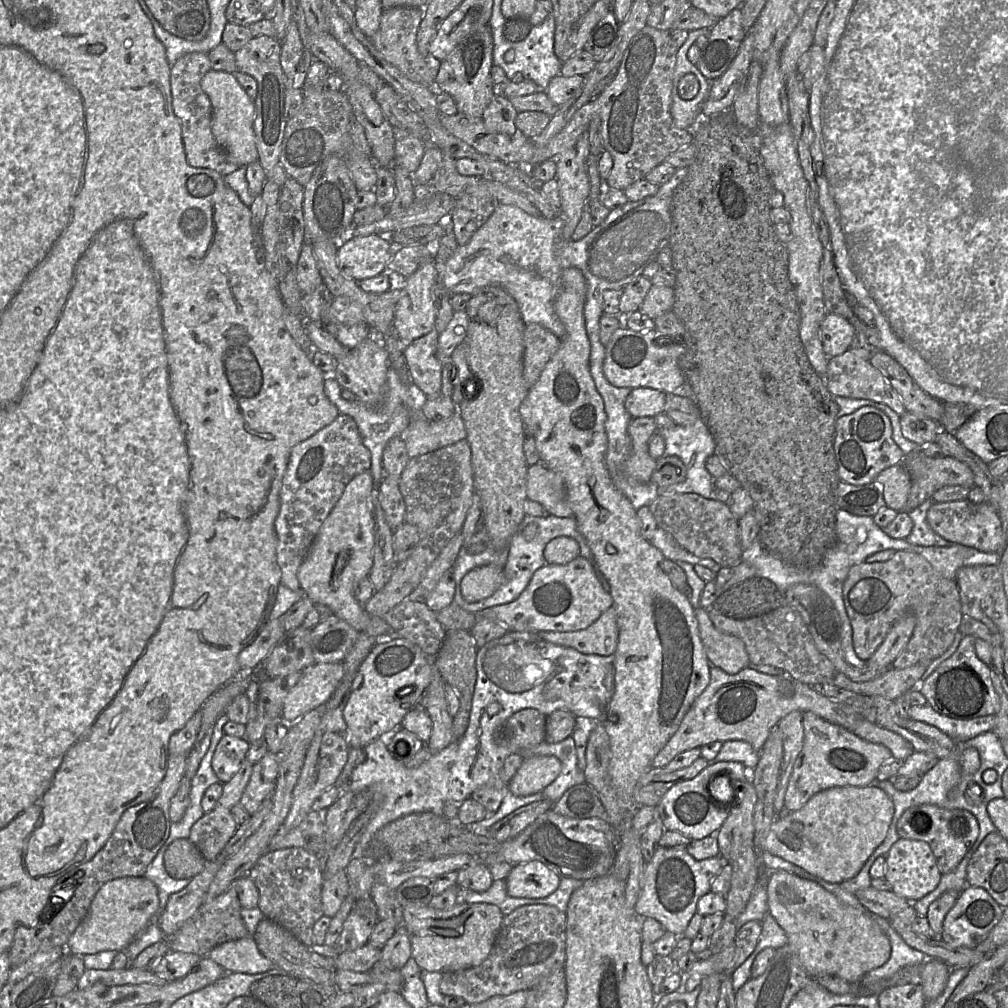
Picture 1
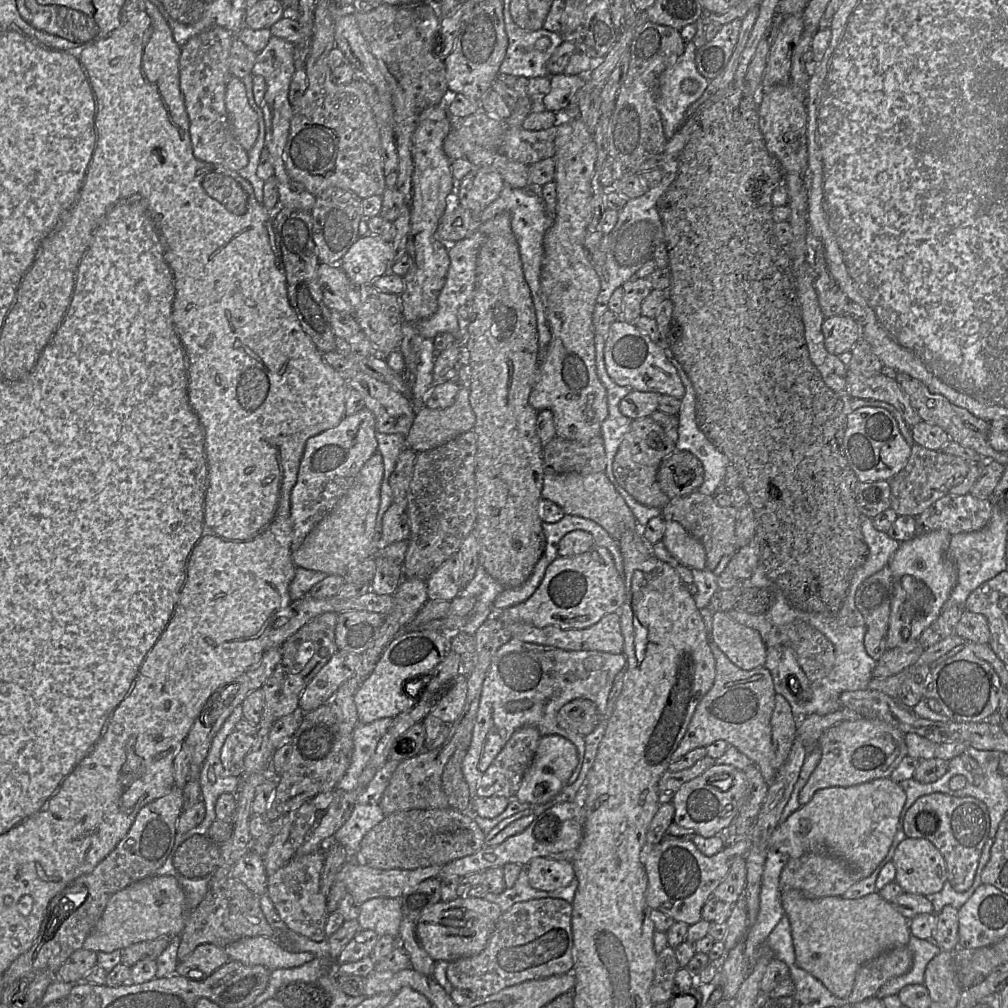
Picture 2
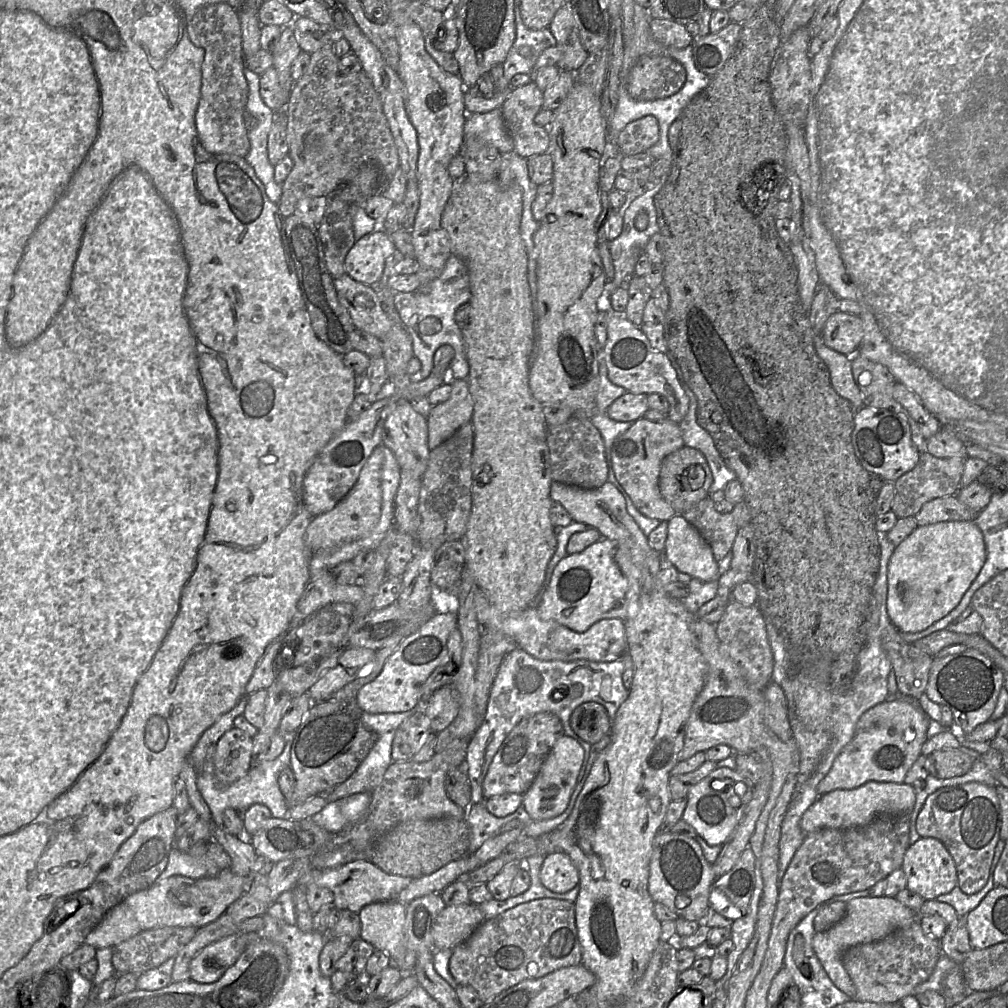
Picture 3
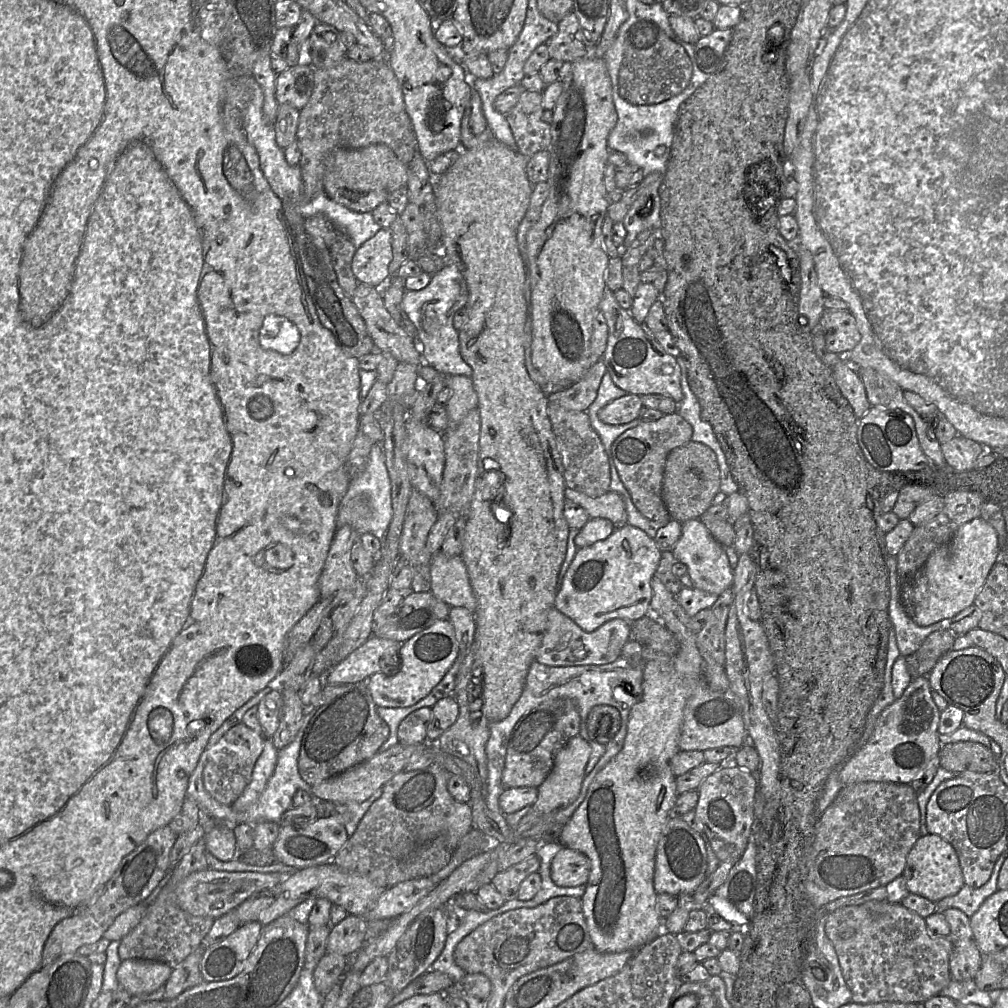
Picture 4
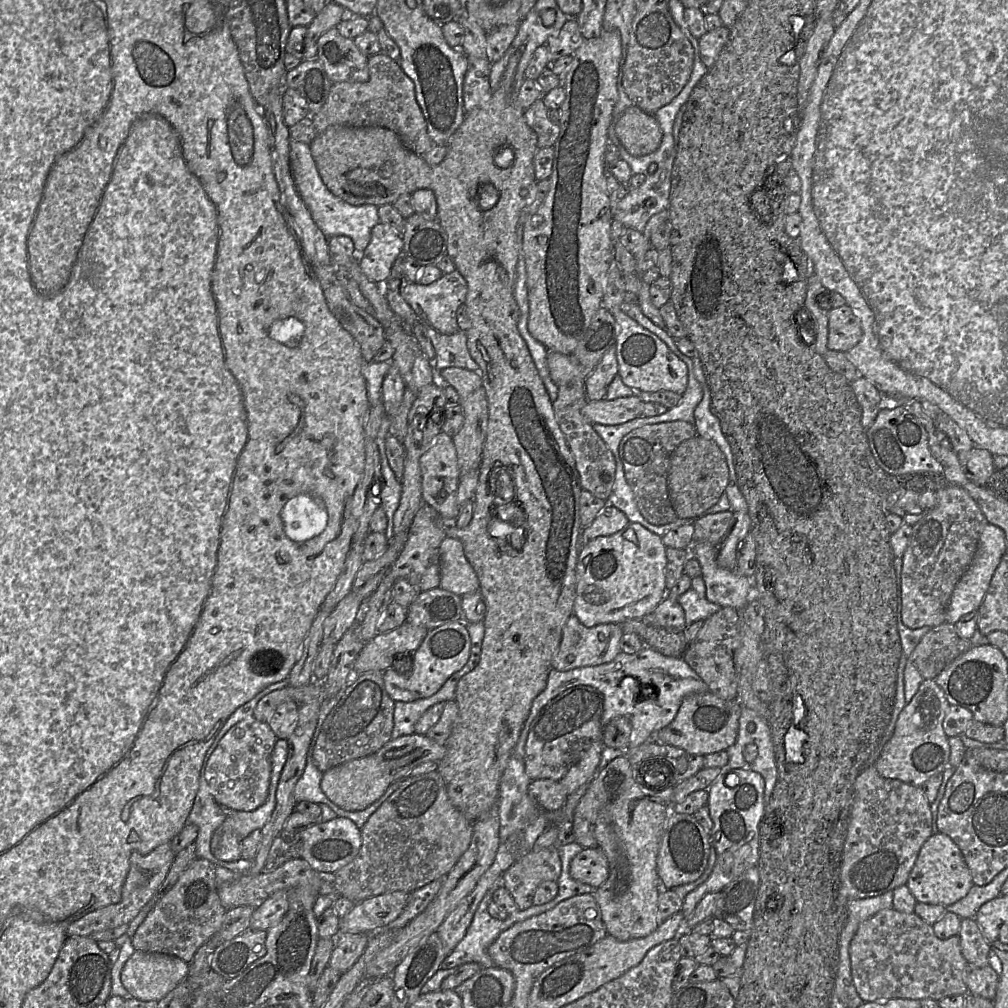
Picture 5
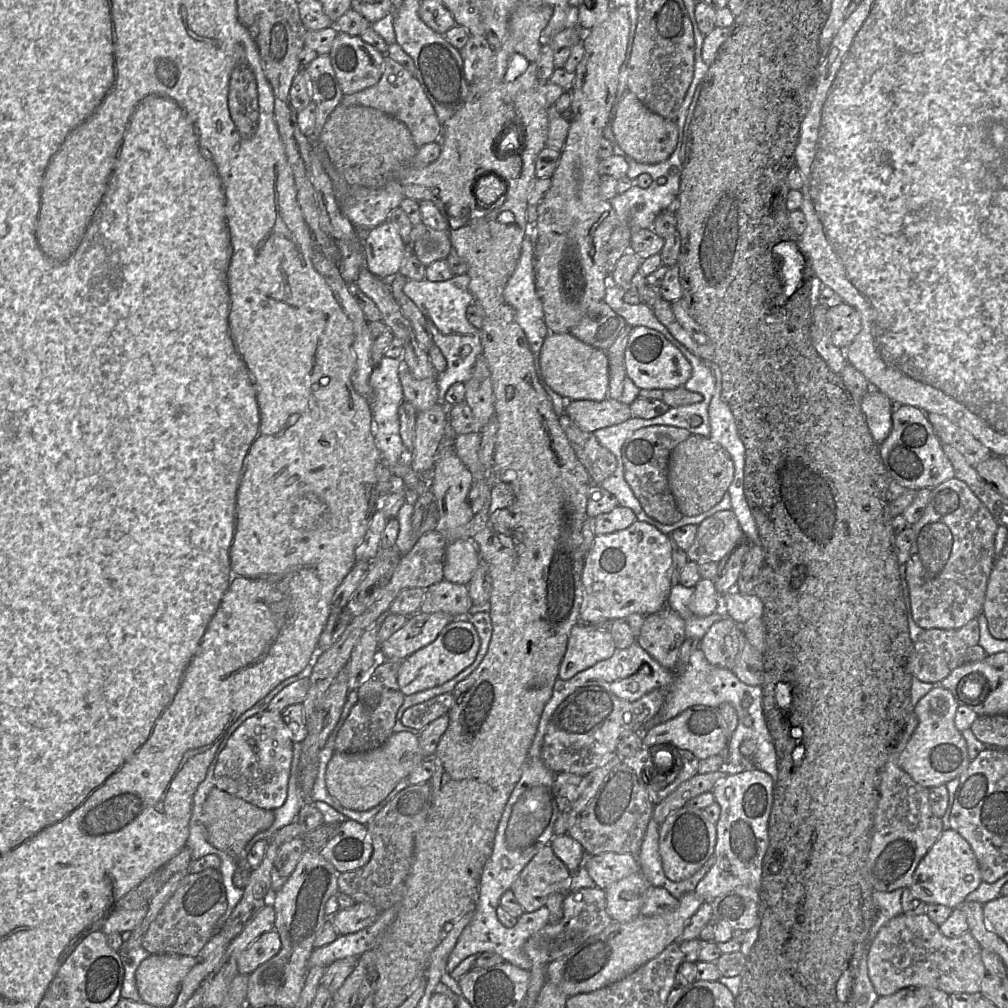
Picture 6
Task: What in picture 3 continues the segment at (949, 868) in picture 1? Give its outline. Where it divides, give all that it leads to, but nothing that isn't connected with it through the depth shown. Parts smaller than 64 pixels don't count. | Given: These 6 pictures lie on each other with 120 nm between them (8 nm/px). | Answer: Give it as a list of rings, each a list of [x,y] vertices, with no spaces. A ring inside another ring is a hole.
[[[979,782],[936,790],[927,797],[915,820],[915,829],[921,838],[935,838],[947,848],[955,862],[957,886],[965,894],[977,893],[987,883],[1001,826],[996,788]]]

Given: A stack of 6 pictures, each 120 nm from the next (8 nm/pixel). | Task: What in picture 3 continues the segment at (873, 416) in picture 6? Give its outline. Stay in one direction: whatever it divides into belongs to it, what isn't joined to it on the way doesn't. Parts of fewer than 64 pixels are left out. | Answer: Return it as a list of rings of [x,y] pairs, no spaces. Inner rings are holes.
[[[822,334],[815,335],[814,345],[818,356],[828,367],[832,386],[838,395],[848,400],[855,409],[863,407],[864,405],[861,392],[852,374],[851,357],[828,348],[823,341]]]

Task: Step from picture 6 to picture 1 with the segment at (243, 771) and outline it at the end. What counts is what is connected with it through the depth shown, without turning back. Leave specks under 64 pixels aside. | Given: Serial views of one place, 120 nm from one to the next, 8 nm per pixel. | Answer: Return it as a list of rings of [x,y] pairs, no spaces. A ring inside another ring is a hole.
[[[224,734],[212,758],[212,768],[221,784],[229,782],[238,772],[250,746],[245,738]]]

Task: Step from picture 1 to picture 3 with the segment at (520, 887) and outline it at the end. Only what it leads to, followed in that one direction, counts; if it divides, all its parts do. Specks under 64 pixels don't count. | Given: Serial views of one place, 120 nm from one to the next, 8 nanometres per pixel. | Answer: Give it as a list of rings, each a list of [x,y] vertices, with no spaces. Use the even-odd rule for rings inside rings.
[[[565,853],[546,855],[539,878],[548,890],[555,893],[567,893],[580,882],[578,868]]]

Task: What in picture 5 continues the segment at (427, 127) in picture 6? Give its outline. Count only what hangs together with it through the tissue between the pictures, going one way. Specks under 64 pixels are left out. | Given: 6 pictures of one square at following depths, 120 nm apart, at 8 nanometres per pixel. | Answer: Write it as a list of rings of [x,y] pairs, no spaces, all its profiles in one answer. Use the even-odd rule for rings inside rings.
[[[383,53],[369,56],[369,79],[366,82],[336,82],[316,114],[310,114],[316,134],[331,125],[349,127],[383,127],[395,132],[405,147],[423,156],[434,145],[415,98],[415,86],[399,63]]]

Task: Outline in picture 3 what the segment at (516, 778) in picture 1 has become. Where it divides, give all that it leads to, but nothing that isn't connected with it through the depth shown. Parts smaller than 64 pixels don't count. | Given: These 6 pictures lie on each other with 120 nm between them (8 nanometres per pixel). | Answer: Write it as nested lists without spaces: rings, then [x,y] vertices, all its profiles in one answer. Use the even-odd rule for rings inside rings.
[[[566,735],[558,737],[533,783],[522,794],[522,807],[528,812],[532,820],[541,821],[552,819],[566,810],[577,784],[583,760],[584,749],[577,740]]]

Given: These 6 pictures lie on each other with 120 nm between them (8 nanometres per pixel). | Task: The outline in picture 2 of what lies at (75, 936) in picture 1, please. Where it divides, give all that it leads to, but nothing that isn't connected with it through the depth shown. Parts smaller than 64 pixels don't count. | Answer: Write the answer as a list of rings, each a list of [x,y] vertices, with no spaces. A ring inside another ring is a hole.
[[[150,876],[113,894],[83,943],[83,949],[112,952],[162,936],[178,937],[189,913],[185,893],[173,876]]]

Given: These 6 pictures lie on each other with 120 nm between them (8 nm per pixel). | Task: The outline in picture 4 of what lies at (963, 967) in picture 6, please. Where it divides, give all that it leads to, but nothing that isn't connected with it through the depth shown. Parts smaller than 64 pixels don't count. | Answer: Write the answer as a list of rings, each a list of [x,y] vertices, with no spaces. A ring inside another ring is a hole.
[[[885,901],[883,902],[882,911],[872,912],[870,908],[865,908],[864,905],[858,906],[845,906],[830,912],[827,915],[825,922],[825,933],[832,942],[841,967],[843,979],[849,987],[852,994],[852,1002],[858,1004],[878,1003],[878,1002],[900,1002],[900,1003],[924,1003],[926,1000],[940,995],[941,991],[951,982],[950,972],[950,957],[953,952],[953,942],[949,937],[933,937],[927,929],[925,919],[910,911],[901,904],[892,904]]]

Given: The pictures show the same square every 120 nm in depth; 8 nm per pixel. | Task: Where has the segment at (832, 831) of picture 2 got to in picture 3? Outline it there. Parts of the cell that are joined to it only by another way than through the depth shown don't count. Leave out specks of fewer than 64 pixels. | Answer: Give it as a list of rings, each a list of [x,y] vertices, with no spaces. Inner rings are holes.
[[[869,781],[857,788],[836,789],[819,796],[802,815],[800,828],[807,835],[823,828],[864,826],[881,814],[909,815],[914,804],[915,790],[910,784]]]

